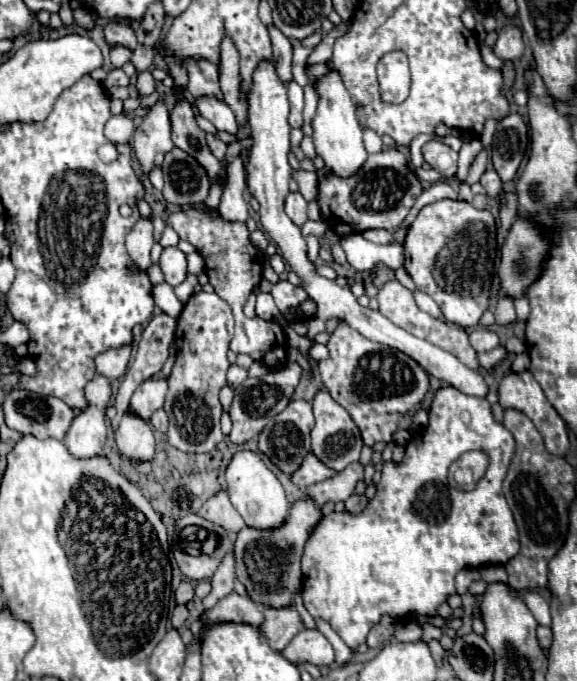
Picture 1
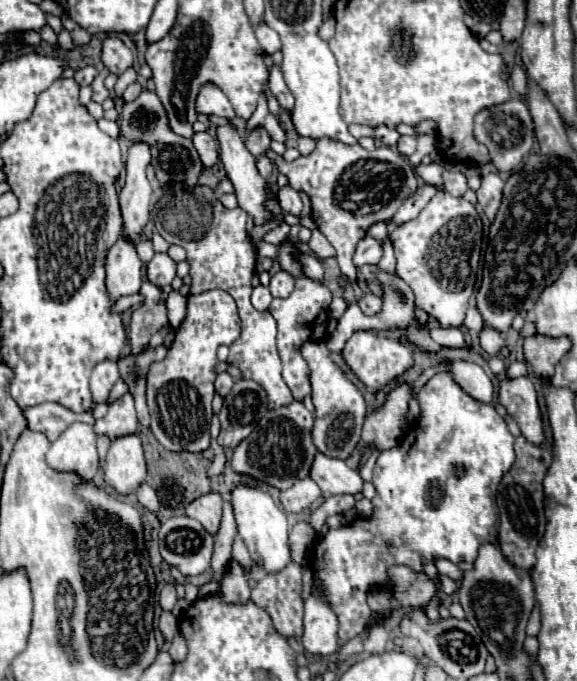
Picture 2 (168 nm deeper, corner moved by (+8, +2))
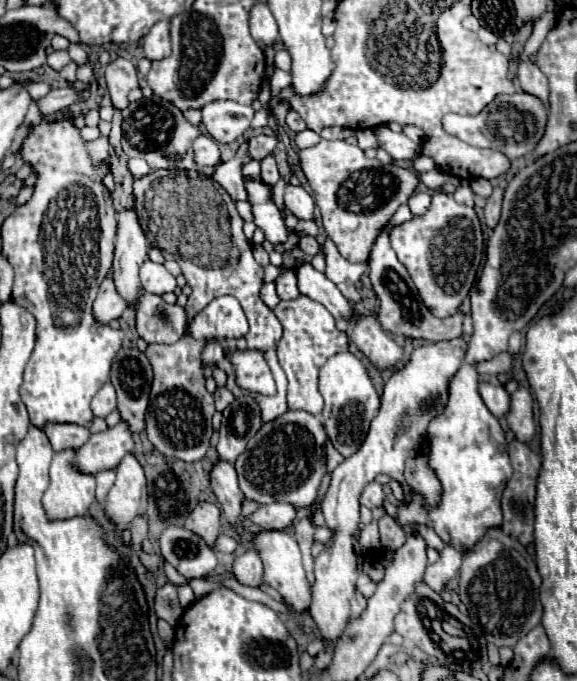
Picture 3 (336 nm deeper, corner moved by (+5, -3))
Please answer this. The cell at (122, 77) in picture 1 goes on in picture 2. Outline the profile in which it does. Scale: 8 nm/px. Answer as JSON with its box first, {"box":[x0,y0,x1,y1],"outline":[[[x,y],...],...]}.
{"box":[74,67,98,87],"outline":[[[84,67],[84,69],[78,69],[78,71],[76,71],[74,81],[76,81],[80,87],[84,87],[84,85],[90,85],[96,75],[98,75],[96,67]]]}

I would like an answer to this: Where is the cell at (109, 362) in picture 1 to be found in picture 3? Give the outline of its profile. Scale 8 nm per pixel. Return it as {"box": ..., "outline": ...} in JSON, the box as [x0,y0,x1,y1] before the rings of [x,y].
{"box":[91,382,117,418],"outline":[[[111,382],[103,384],[103,388],[95,394],[95,398],[91,400],[91,410],[95,416],[105,418],[113,408],[117,406],[117,398],[115,398],[115,388]]]}

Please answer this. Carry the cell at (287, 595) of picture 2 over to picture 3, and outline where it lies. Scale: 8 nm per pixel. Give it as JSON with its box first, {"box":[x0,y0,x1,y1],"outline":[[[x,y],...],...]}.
{"box":[295,514,315,584],"outline":[[[309,514],[303,516],[301,520],[297,520],[295,524],[295,540],[301,548],[303,554],[303,562],[305,562],[305,572],[307,572],[307,580],[309,584],[313,584],[313,556],[311,556],[311,544],[313,544],[313,532],[315,526],[309,522]]]}

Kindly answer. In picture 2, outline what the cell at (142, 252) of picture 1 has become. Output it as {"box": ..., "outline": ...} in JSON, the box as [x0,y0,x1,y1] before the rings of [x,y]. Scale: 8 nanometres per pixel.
{"box":[106,237,142,301],"outline":[[[120,237],[108,251],[106,259],[106,291],[112,301],[140,291],[142,261],[136,255],[136,245]]]}

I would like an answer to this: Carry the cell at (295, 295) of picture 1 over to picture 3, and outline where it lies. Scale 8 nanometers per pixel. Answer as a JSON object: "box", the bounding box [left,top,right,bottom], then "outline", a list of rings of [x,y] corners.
{"box":[275,268,299,300],"outline":[[[281,268],[275,284],[277,284],[277,294],[281,300],[293,300],[299,296],[297,278],[295,278],[295,272],[291,272],[291,268]]]}

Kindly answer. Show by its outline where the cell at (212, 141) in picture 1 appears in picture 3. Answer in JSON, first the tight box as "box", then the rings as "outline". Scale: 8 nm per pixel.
{"box":[193,134,221,166],"outline":[[[199,134],[193,144],[193,150],[195,150],[195,162],[199,166],[217,166],[221,162],[219,160],[219,144],[211,136]]]}

